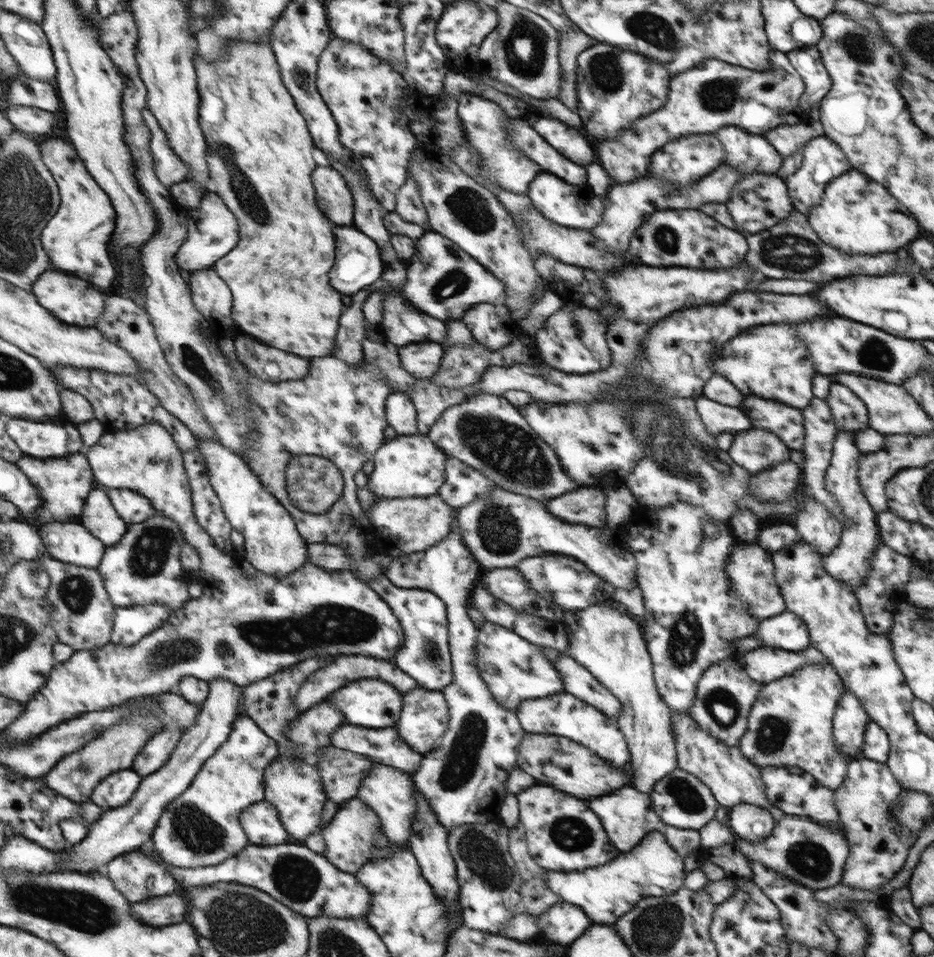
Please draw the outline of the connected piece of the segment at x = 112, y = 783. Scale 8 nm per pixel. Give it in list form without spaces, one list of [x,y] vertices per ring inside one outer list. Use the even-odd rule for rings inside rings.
[[[121,769],[96,788],[93,801],[106,811],[125,807],[140,790],[145,777],[136,769]]]

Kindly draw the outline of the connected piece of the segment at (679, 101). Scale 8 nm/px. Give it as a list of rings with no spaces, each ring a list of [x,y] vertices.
[[[772,50],[770,59],[772,68],[764,72],[710,58],[697,68],[674,74],[662,108],[638,119],[614,138],[596,141],[598,162],[608,171],[614,184],[621,185],[645,178],[652,156],[666,143],[682,136],[709,135],[722,127],[734,126],[764,135],[782,124],[798,124],[801,97],[805,95],[804,78],[787,53]]]

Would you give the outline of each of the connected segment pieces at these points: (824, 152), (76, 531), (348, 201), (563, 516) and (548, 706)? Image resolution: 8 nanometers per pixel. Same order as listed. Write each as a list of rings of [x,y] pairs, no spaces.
[[[826,134],[809,140],[803,148],[802,156],[801,166],[794,174],[788,175],[785,182],[793,209],[808,217],[812,208],[821,203],[821,199],[825,196],[825,188],[829,182],[852,170],[853,164],[848,160],[840,146]]]
[[[81,521],[48,522],[40,527],[40,532],[49,551],[58,561],[78,567],[101,569],[109,545]]]
[[[318,167],[313,174],[318,182],[318,204],[326,208],[326,216],[342,226],[356,221],[356,201],[346,177],[334,167]]]
[[[582,487],[557,499],[545,503],[545,506],[560,520],[590,525],[594,528],[607,526],[606,498],[599,487]]]
[[[562,692],[546,698],[524,700],[515,713],[520,717],[522,728],[528,734],[566,737],[597,753],[613,766],[625,767],[632,760],[625,733],[616,718],[602,713],[573,694]]]

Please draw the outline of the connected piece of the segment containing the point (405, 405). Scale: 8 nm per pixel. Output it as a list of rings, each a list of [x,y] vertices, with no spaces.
[[[393,392],[388,396],[386,415],[389,426],[397,435],[417,434],[417,407],[406,392]]]

